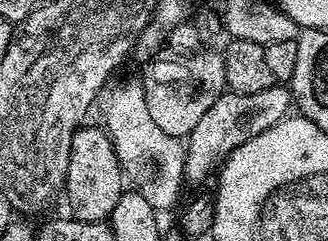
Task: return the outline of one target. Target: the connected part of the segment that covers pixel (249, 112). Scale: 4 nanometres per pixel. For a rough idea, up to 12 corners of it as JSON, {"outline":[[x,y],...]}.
{"outline":[[291,91],[218,94],[187,136],[184,182],[282,123]]}

